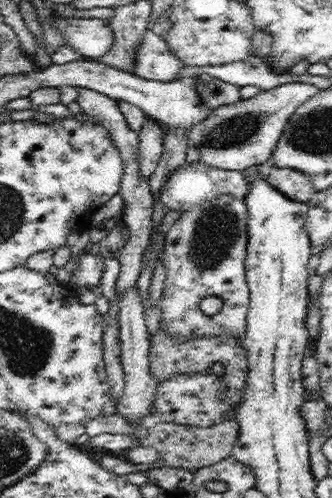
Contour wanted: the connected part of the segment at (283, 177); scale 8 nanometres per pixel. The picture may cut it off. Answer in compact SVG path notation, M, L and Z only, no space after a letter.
M268 163L258 164L243 170L242 175L250 180L256 180L260 176L272 188L296 202L305 203L315 191L312 181L304 173L293 168L278 168Z

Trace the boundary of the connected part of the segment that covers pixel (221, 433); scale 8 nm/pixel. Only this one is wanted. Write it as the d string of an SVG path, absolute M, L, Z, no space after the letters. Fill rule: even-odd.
M235 419L214 425L212 428L160 422L149 431L145 443L158 450L159 458L165 460L167 467L190 469L192 471L230 457L238 439L238 425Z

